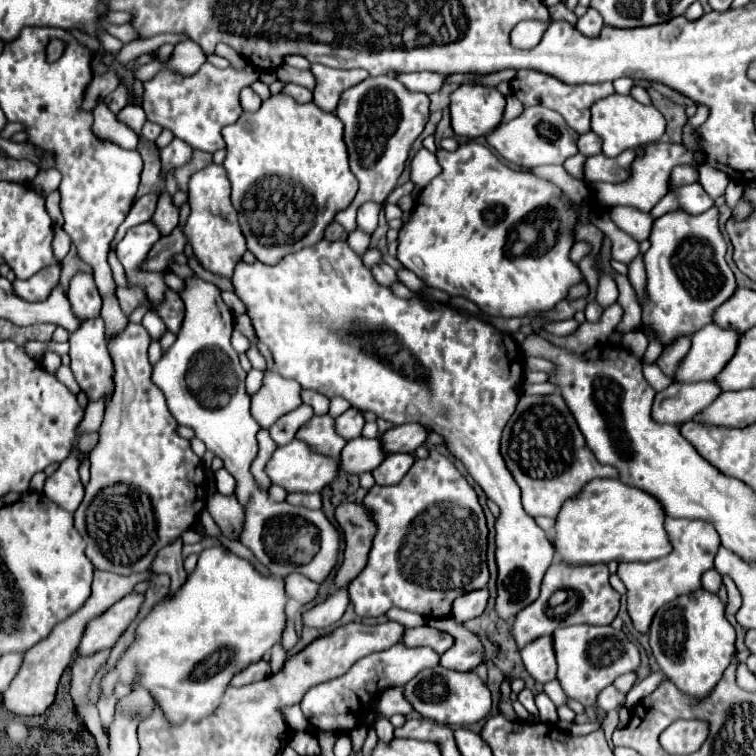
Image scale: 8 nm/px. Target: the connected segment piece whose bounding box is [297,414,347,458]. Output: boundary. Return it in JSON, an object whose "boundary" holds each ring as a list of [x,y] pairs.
{"boundary":[[[329,414],[313,416],[305,426],[299,428],[297,438],[305,440],[315,452],[321,452],[321,454],[327,454],[333,458],[339,456],[347,444],[345,438],[337,436],[333,418]]]}

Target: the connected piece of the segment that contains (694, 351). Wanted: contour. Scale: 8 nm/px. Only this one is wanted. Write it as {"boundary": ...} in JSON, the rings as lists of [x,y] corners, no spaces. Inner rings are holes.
{"boundary":[[[709,324],[701,328],[693,338],[693,346],[677,370],[679,382],[701,382],[715,378],[725,362],[729,362],[737,350],[741,334],[733,330]]]}

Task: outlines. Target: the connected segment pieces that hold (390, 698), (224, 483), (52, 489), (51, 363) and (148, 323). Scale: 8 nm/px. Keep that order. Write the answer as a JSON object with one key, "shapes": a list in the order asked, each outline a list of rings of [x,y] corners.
{"shapes":[[[[391,688],[383,694],[381,702],[379,702],[379,708],[377,712],[383,714],[383,716],[393,716],[393,714],[411,714],[413,708],[409,708],[411,704],[403,698],[403,690],[401,688]]],[[[221,468],[217,474],[215,474],[215,482],[217,482],[217,490],[221,494],[233,494],[235,492],[235,478],[225,470]]],[[[69,456],[57,472],[45,480],[43,494],[65,508],[67,512],[75,512],[83,500],[83,484],[79,480],[79,462],[77,456]]],[[[48,352],[41,362],[43,368],[53,375],[61,363],[61,357],[53,352]]],[[[147,312],[147,314],[145,314],[145,328],[147,328],[151,340],[159,340],[161,334],[165,332],[163,320],[161,320],[157,314],[153,314],[153,312]]]]}

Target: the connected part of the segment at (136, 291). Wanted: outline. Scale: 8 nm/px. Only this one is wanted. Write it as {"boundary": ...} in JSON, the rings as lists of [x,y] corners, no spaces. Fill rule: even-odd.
{"boundary":[[[125,286],[125,288],[117,288],[117,298],[119,304],[123,308],[123,312],[129,316],[135,308],[139,308],[141,304],[147,304],[147,296],[145,296],[145,288],[141,286]]]}

